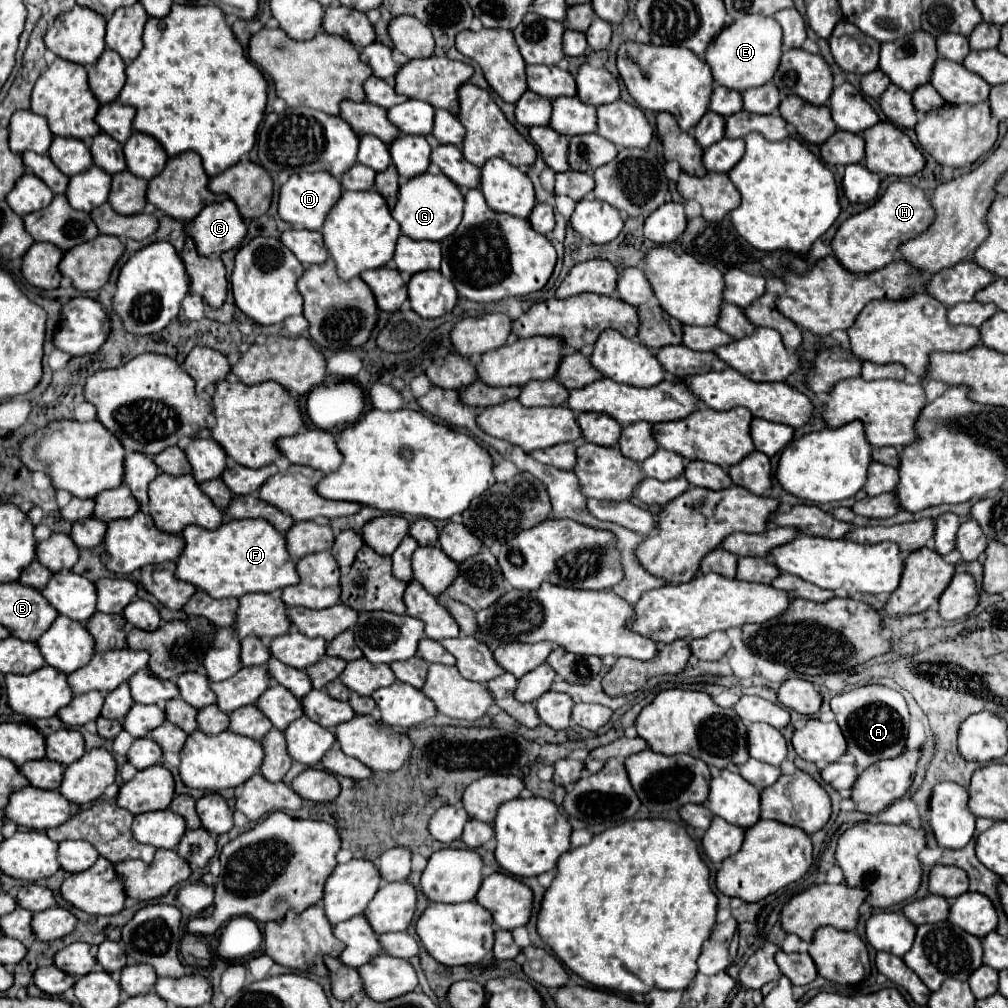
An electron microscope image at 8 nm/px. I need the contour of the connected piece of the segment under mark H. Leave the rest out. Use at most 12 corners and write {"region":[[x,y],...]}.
{"region":[[894,181],[840,225],[832,249],[850,271],[894,261],[934,223],[920,187]]}

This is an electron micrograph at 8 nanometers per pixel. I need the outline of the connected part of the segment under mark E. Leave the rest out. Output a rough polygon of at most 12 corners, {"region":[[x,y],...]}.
{"region":[[740,17],[708,45],[714,81],[770,83],[782,55],[772,17]]}

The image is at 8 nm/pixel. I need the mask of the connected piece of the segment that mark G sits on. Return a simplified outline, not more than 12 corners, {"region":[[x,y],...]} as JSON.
{"region":[[446,175],[400,185],[392,217],[410,239],[440,241],[462,221]]}

